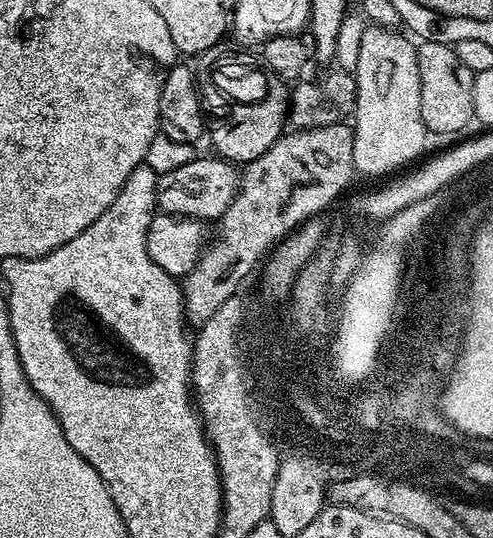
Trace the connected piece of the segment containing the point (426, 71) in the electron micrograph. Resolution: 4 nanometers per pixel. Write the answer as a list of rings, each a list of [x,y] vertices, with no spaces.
[[[422,40],[417,45],[418,69],[420,70],[420,106],[427,133],[439,132],[450,136],[453,132],[462,132],[474,120],[472,106],[472,86],[476,75],[460,58],[456,58],[453,47],[440,42]]]

